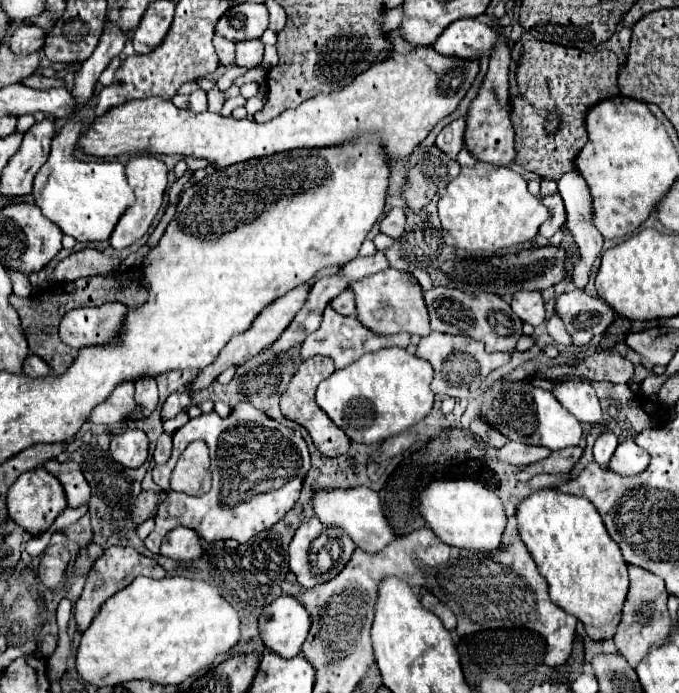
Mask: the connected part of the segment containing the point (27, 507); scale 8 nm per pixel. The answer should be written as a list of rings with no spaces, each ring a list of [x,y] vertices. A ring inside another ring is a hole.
[[[39,467],[35,471],[27,471],[15,481],[15,485],[11,485],[9,495],[7,495],[7,509],[9,509],[11,521],[15,521],[23,531],[31,533],[31,537],[39,537],[67,509],[63,485],[59,483],[59,479],[55,475],[51,475],[43,467]]]

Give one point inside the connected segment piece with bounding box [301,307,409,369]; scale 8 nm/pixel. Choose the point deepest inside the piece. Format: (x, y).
(344, 339)

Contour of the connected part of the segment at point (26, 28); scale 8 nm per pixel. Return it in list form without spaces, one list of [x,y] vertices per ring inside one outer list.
[[[21,25],[9,39],[9,47],[13,53],[27,55],[39,51],[45,45],[45,31],[37,25]]]

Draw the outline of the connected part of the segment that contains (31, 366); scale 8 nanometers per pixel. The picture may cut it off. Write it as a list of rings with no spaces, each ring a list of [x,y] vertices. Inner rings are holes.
[[[31,355],[27,361],[25,361],[25,367],[23,367],[25,375],[31,377],[31,379],[41,379],[41,377],[49,377],[51,375],[51,369],[49,365],[37,357],[37,355]]]

